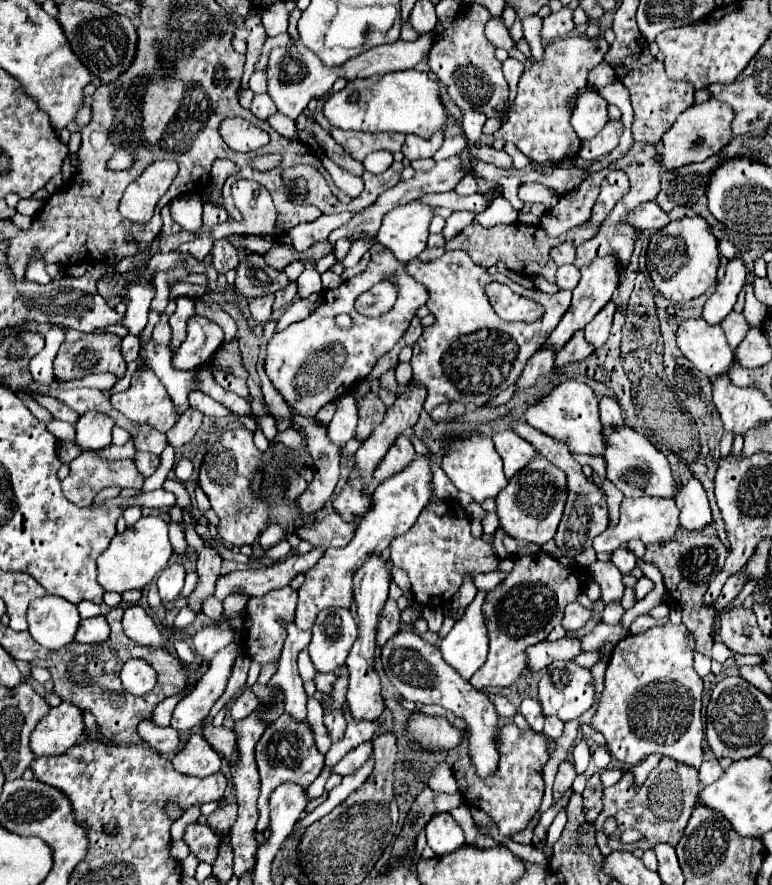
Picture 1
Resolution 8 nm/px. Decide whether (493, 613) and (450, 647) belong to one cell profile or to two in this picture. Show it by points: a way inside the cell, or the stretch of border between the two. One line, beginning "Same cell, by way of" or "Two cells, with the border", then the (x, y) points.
Two cells, with the border (469, 681), (487, 659), (489, 639), (482, 607), (488, 592)

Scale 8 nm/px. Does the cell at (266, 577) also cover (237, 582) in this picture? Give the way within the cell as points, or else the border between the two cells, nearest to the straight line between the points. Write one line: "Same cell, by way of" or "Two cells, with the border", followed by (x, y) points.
Same cell, by way of (251, 575)

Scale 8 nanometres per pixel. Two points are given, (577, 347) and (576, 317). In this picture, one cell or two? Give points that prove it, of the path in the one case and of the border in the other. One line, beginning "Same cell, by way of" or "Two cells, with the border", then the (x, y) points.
Two cells, with the border (556, 351), (562, 350), (563, 346), (566, 346), (567, 342), (570, 342), (570, 339), (574, 337), (574, 333), (578, 332), (580, 329), (584, 329)

